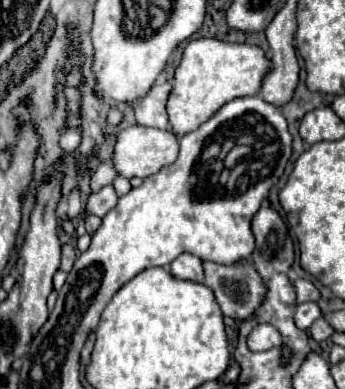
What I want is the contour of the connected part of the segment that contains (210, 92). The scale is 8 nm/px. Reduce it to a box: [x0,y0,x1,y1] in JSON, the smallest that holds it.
[167,38,269,138]

